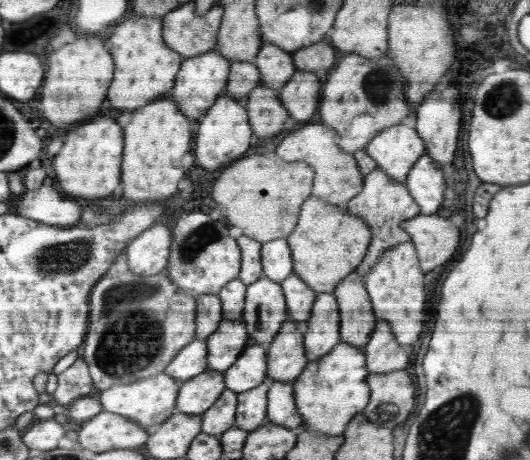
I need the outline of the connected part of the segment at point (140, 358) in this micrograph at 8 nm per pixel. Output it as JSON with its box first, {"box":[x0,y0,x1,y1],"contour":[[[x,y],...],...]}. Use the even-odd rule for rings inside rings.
{"box":[80,255,197,392],"contour":[[[120,255],[110,270],[99,280],[90,297],[89,333],[83,342],[80,357],[88,365],[94,387],[103,392],[111,387],[135,383],[165,371],[183,347],[189,346],[197,337],[196,301],[195,295],[182,291],[166,270],[157,277],[135,275],[130,270],[128,256]]]}

